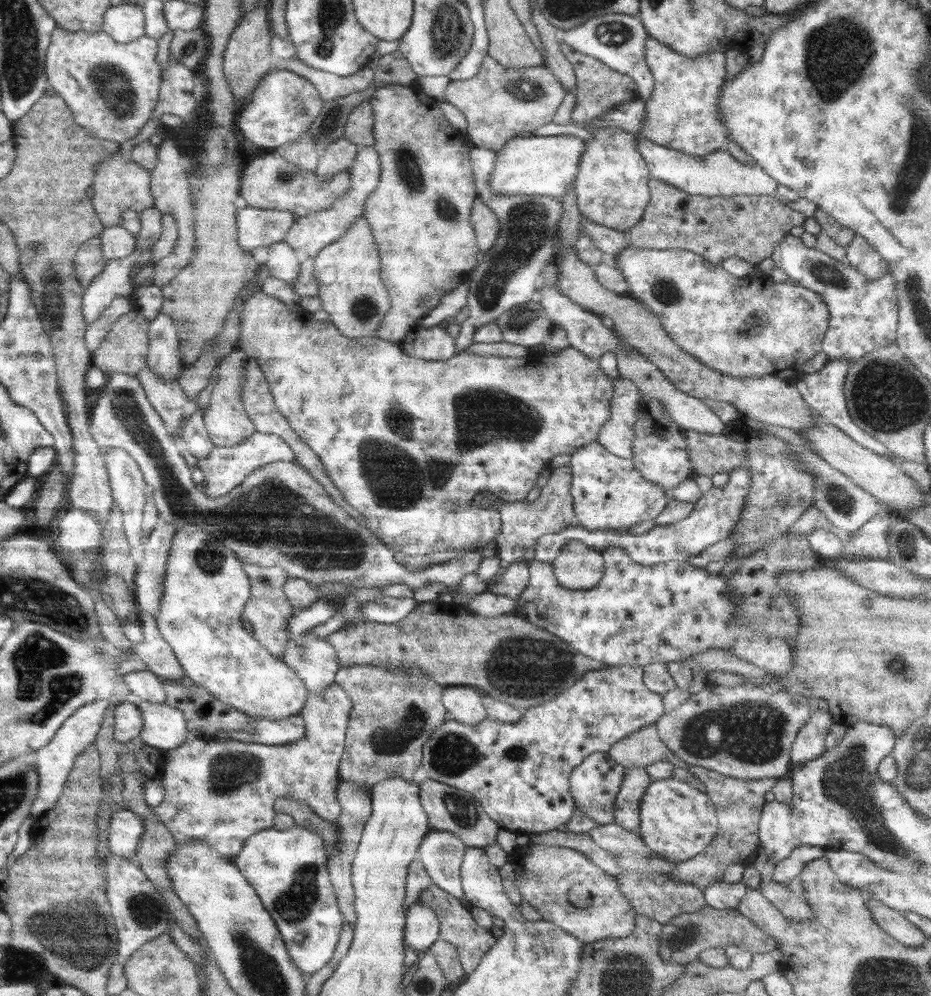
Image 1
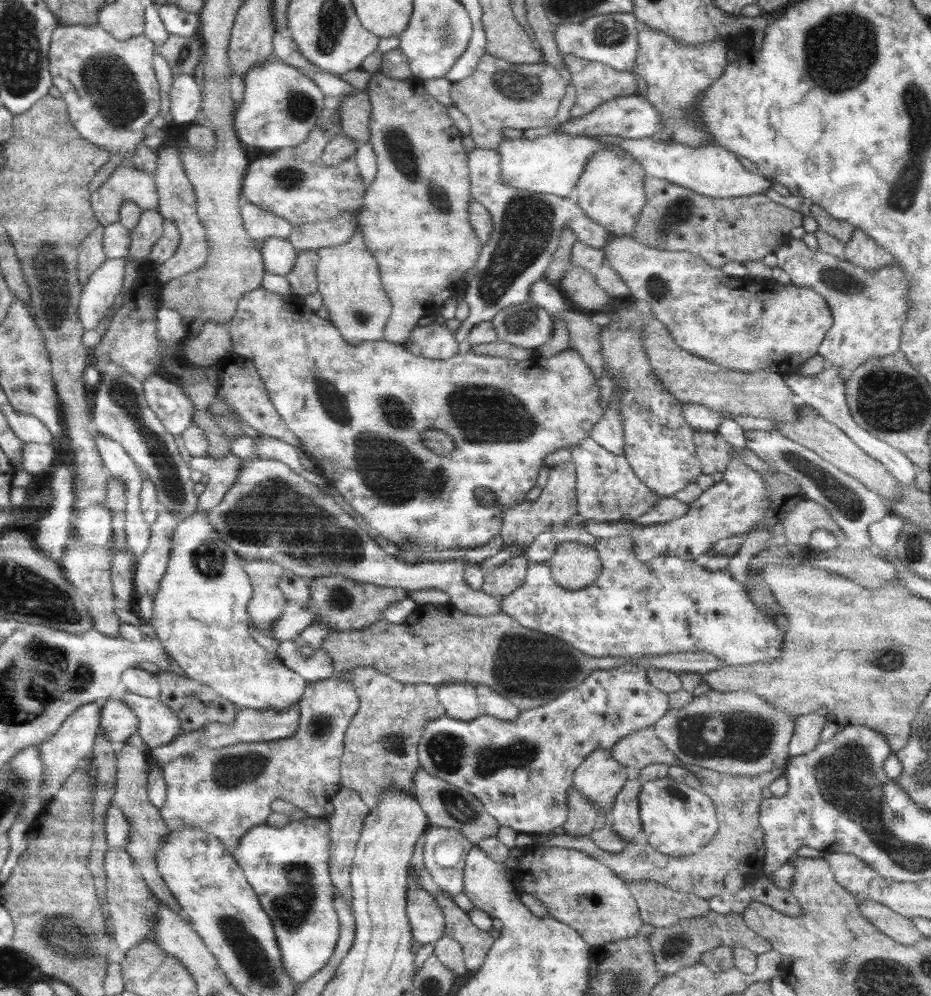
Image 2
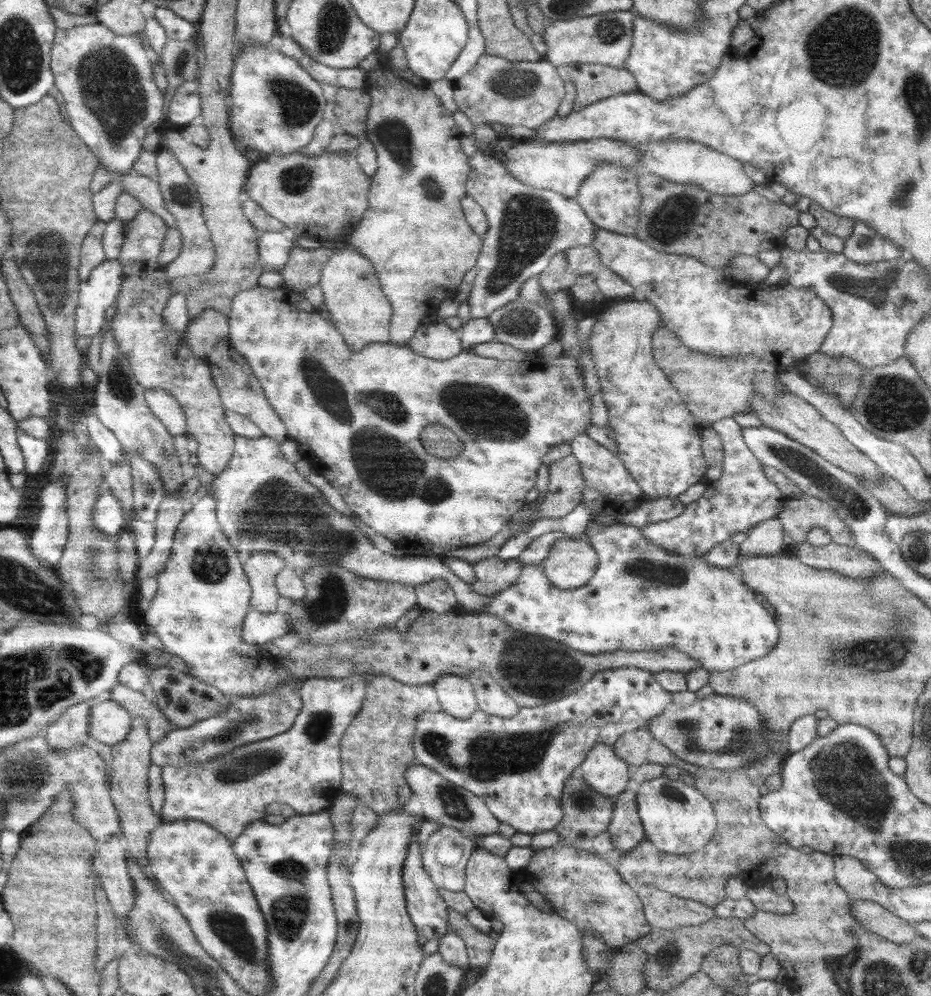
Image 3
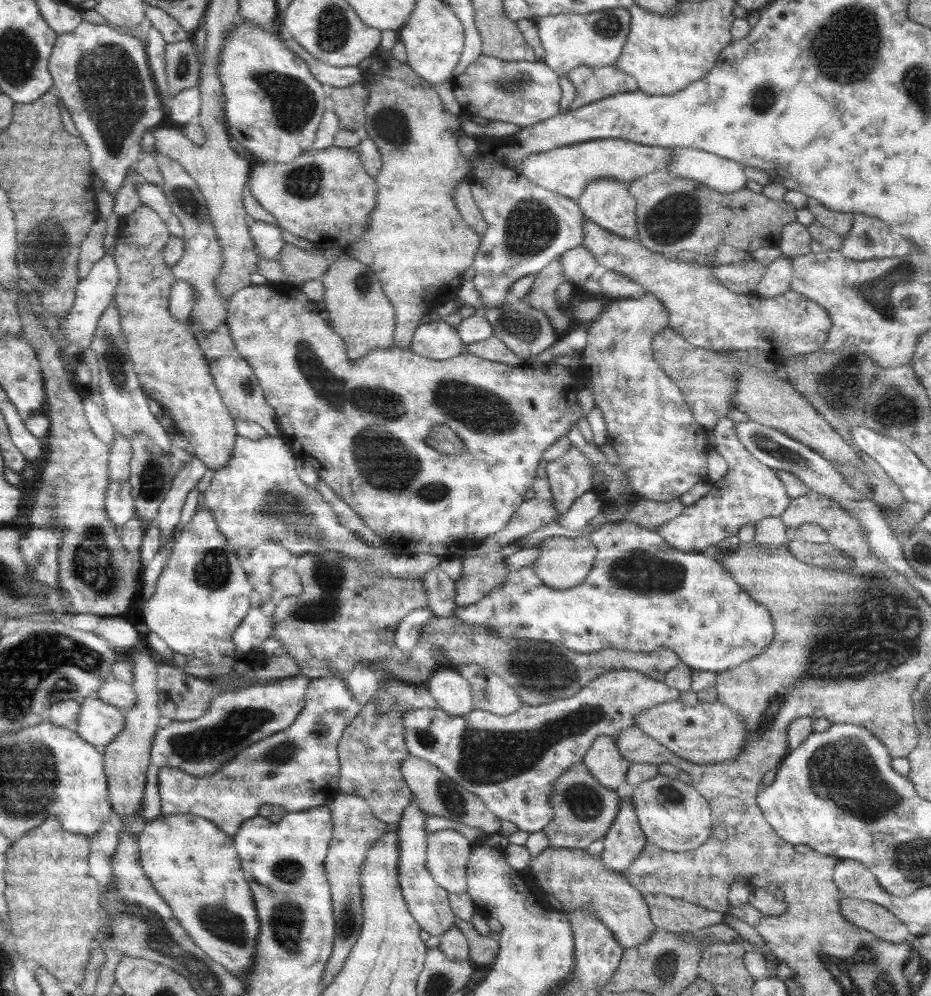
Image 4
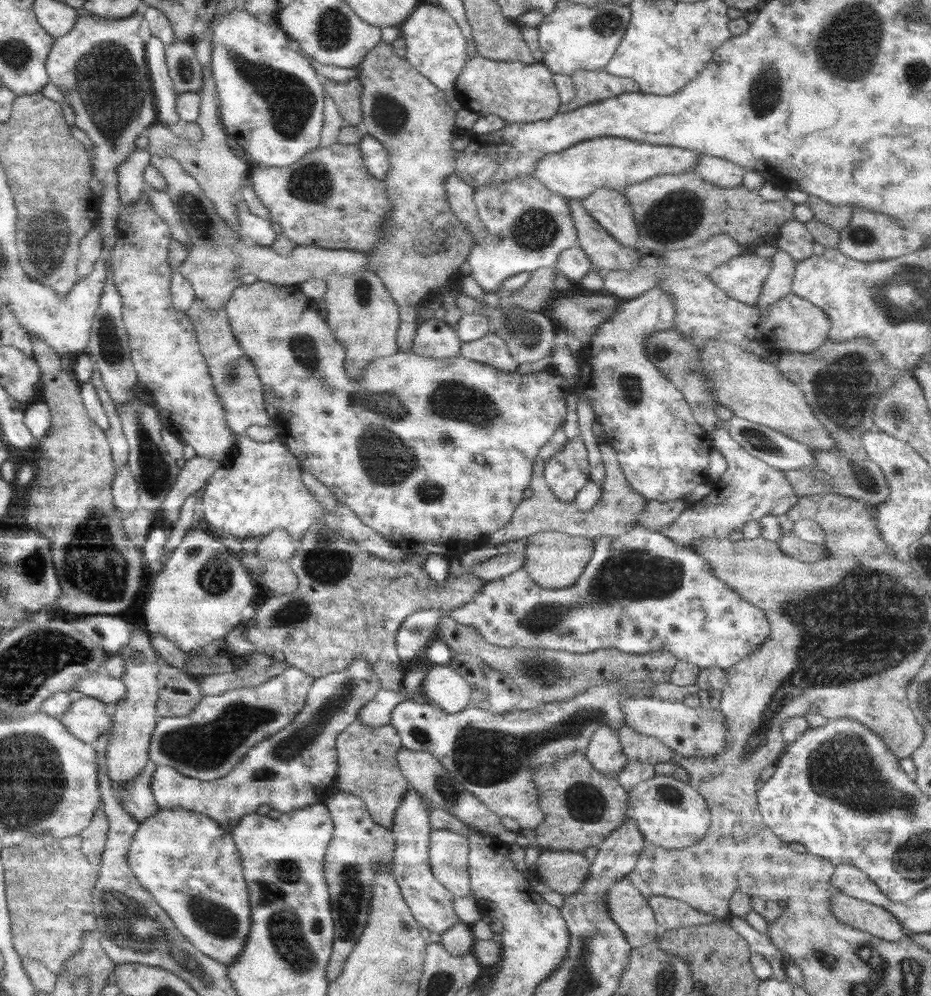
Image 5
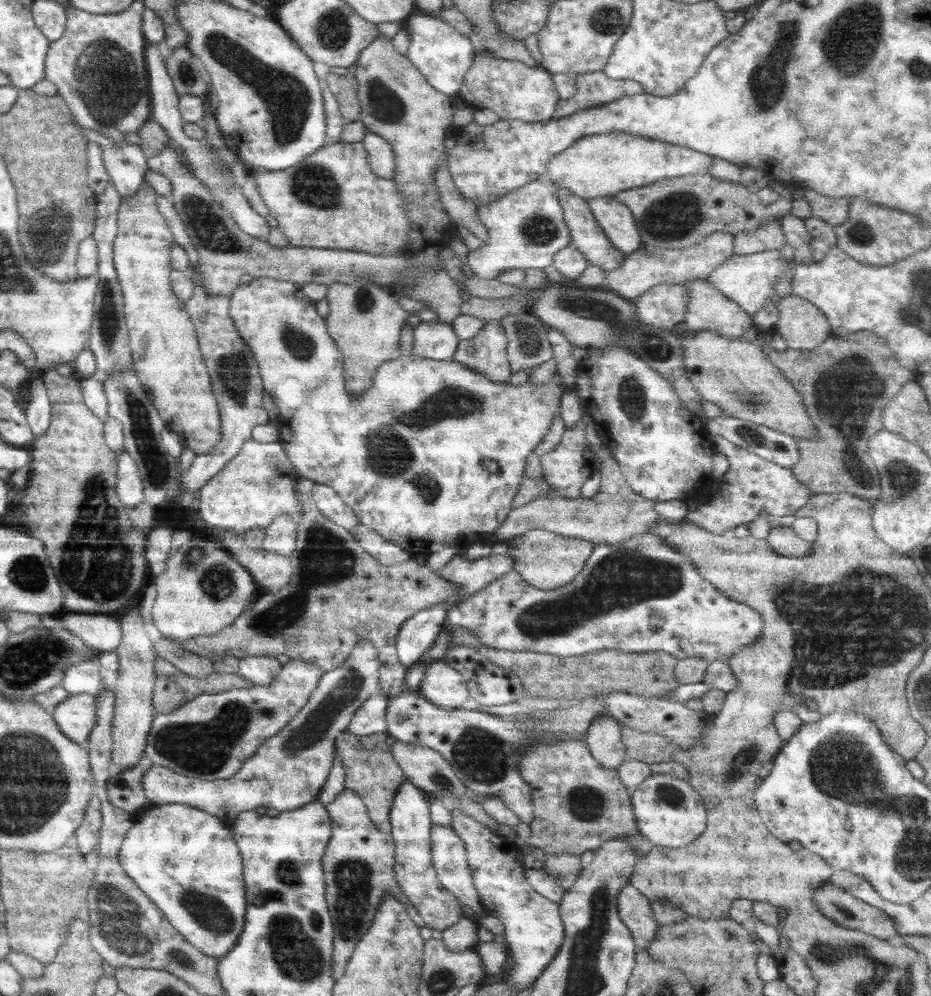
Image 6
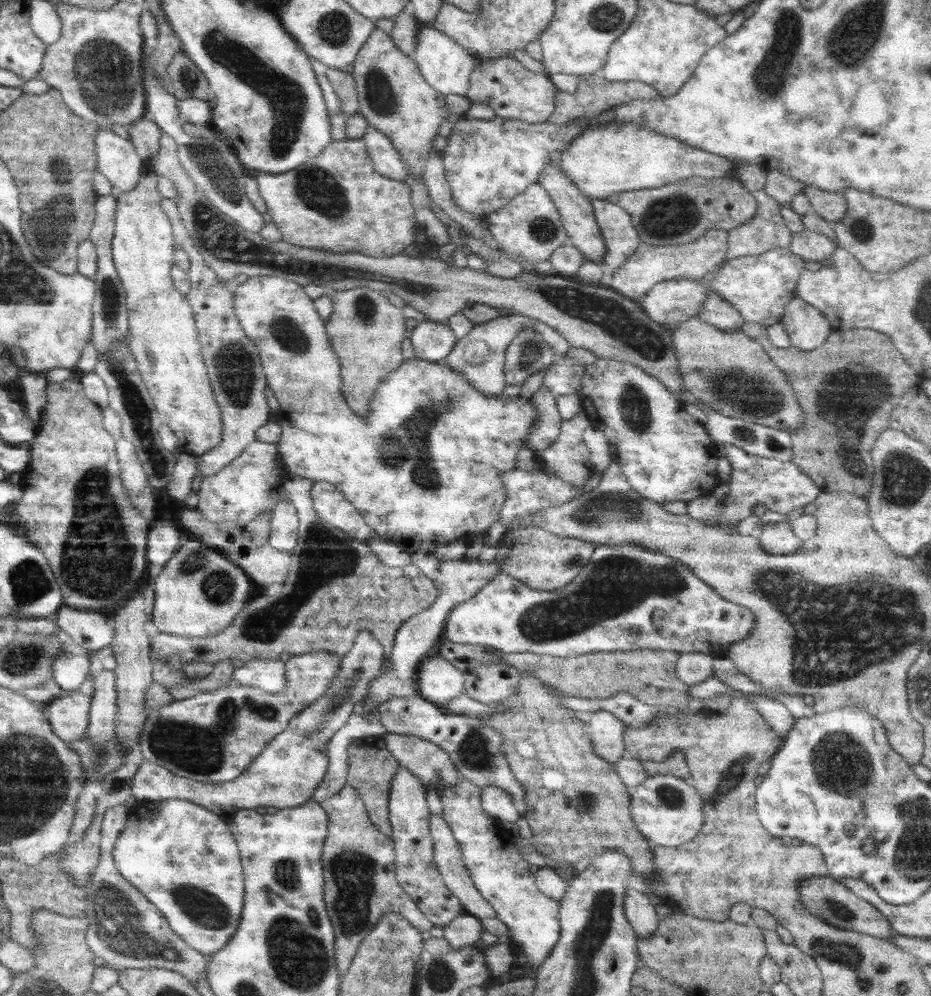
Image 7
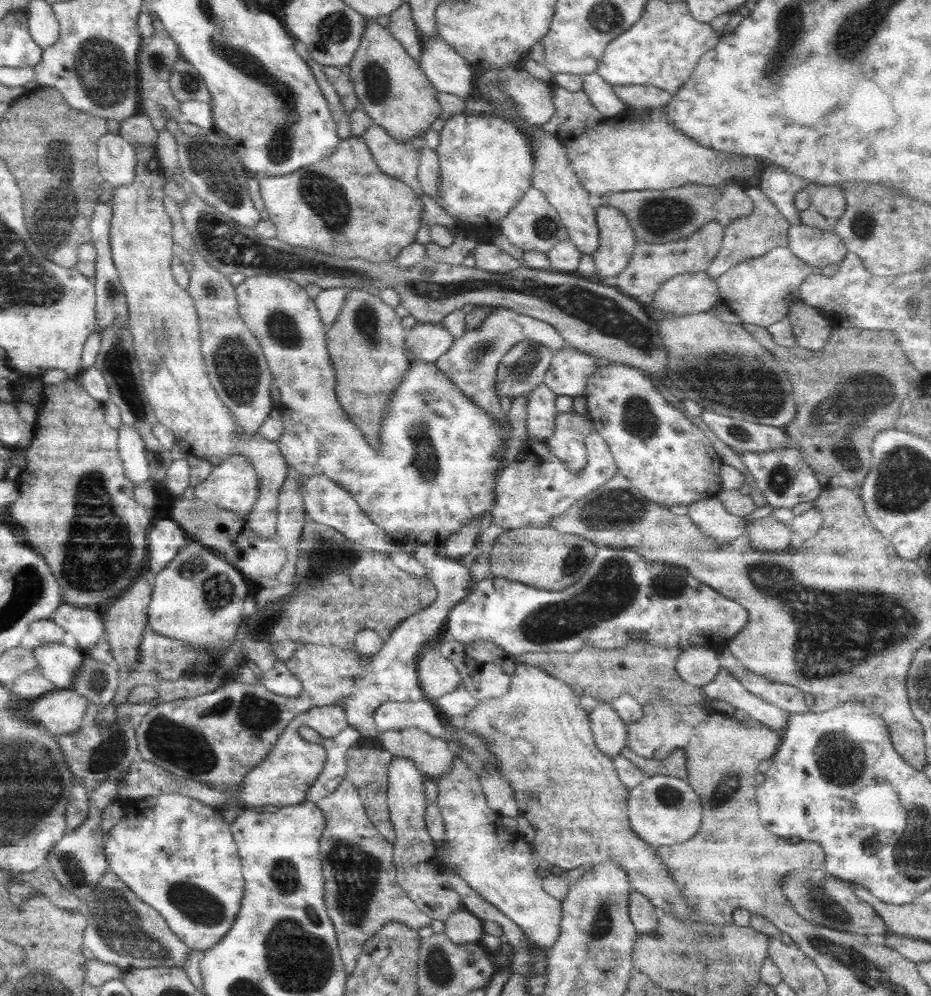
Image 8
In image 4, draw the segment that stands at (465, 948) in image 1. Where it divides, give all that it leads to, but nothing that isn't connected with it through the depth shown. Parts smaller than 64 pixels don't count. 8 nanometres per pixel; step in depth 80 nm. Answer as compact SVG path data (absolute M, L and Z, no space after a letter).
M455 917L455 924L466 937L469 944L469 960L477 965L491 964L499 951L499 942L491 937L481 935L470 921Z

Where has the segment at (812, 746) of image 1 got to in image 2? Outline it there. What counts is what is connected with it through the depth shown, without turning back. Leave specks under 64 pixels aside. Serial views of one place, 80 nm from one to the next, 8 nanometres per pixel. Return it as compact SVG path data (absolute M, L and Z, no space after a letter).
M817 712L799 716L789 742L789 756L810 752L821 741L821 732L828 720L828 715Z

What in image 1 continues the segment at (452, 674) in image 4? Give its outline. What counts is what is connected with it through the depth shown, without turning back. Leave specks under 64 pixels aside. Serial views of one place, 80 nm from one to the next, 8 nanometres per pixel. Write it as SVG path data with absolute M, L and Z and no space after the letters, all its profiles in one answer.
M449 685L442 691L441 699L448 717L460 721L460 724L472 726L488 717L481 701L481 693L476 688Z

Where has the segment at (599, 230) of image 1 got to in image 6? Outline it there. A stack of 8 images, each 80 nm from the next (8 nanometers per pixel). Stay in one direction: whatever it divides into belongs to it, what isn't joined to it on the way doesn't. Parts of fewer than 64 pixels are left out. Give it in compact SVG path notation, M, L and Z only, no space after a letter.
M534 180L496 200L478 205L477 213L487 228L488 240L467 255L466 266L474 275L492 280L503 270L543 269L553 264L554 255L571 245L570 231L555 191L545 180Z

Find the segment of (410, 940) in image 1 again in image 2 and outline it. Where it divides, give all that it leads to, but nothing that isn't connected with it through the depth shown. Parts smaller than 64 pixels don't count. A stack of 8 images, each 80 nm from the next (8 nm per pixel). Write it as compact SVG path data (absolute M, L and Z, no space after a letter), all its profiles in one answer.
M410 875L407 878L407 917L413 940L420 944L436 942L445 935L445 918L435 898Z

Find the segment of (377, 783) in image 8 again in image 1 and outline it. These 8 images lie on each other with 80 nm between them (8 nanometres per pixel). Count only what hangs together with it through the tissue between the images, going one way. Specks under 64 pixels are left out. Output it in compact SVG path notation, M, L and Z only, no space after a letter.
M360 664L341 667L338 670L338 674L335 675L335 683L339 684L347 692L349 699L352 701L352 710L348 717L347 731L345 732L345 749L339 764L339 776L341 776L341 781L351 780L355 782L357 786L370 788L371 793L371 789L376 783L381 780L386 780L389 776L397 776L402 780L412 780L414 778L414 772L416 772L416 769L421 765L423 755L422 745L424 741L428 740L428 737L434 732L435 728L438 728L446 719L450 719L441 699L442 691L446 686L434 682L427 674L428 673L424 673L424 671L420 671L418 667L414 667L414 669L410 669L410 671L408 671L408 669L402 669L402 667L396 667L396 669L390 671L390 669L386 669L386 667Z

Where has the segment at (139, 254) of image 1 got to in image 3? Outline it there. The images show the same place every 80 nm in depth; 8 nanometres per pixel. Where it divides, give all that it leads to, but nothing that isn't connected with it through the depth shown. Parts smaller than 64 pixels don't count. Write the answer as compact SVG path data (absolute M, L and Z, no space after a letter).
M104 259L92 270L91 275L81 281L78 298L79 303L75 308L76 334L80 336L96 336L100 332L104 323L104 314L106 310L115 304L119 290L124 283L123 268L118 259Z

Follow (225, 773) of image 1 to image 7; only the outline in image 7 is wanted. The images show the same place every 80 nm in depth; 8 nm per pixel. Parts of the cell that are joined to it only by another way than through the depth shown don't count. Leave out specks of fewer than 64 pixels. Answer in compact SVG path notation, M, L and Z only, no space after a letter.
M360 631L357 633L350 652L345 655L340 661L340 671L331 680L325 695L295 714L289 720L288 726L282 732L279 732L272 739L272 742L267 744L262 752L258 753L252 764L249 764L248 768L234 780L216 783L200 782L172 774L167 768L144 759L138 765L136 774L132 777L131 792L133 792L133 796L138 798L138 802L146 800L156 802L160 802L160 800L188 800L192 804L198 804L198 806L202 806L210 812L215 812L227 822L231 821L235 813L242 809L255 809L256 807L296 808L310 801L315 788L322 782L327 771L329 763L327 742L346 724L350 715L357 711L360 702L368 694L371 680L383 673L385 652L380 641L376 640L371 632Z

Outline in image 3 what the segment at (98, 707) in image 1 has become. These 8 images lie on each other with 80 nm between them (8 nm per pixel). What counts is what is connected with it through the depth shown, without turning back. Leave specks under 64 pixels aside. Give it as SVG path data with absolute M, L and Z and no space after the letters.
M91 701L69 706L46 728L46 740L57 751L74 745L87 745L89 736L89 710Z

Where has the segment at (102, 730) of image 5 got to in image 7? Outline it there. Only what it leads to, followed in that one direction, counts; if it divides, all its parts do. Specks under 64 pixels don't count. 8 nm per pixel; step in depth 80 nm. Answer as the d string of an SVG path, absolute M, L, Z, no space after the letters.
M70 691L68 696L54 698L43 705L47 720L56 736L73 741L87 734L91 696L78 691Z

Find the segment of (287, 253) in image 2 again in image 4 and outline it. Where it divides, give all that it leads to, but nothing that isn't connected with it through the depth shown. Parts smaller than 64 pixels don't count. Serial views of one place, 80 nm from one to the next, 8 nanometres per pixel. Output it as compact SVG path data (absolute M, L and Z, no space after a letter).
M253 219L249 235L252 237L260 256L268 260L280 261L281 250L286 242L284 242L281 228L278 225Z

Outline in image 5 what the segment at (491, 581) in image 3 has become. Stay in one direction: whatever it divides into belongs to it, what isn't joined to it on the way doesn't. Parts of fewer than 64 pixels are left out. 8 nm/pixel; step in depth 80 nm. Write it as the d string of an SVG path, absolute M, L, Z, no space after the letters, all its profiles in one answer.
M335 525L335 528L324 528L324 526L312 526L308 528L306 536L297 543L294 557L291 559L289 566L296 574L298 579L298 590L292 592L292 594L282 594L282 595L272 595L264 603L257 607L256 615L253 616L251 620L251 625L247 628L245 636L249 642L255 647L255 652L264 652L266 648L271 648L273 652L282 652L286 658L286 662L291 665L291 667L298 668L300 672L313 676L314 678L320 678L321 676L326 676L328 674L334 674L334 672L342 672L346 670L356 658L366 658L366 662L372 666L375 670L375 674L381 682L381 688L386 690L391 690L392 692L400 692L403 690L403 678L405 677L405 672L400 668L400 660L397 653L396 635L400 625L403 620L408 618L413 612L421 610L436 610L439 614L447 614L453 608L464 606L468 602L472 602L478 592L482 592L482 588L488 584L488 580L483 580L471 572L480 566L482 562L486 560L492 560L499 555L496 547L492 546L472 546L467 548L467 551L460 557L460 562L462 564L462 571L459 574L450 574L449 577L443 582L444 586L440 584L434 584L433 578L423 569L418 568L415 564L410 564L407 560L405 561L382 561L377 557L371 556L368 552L365 552L358 544L355 544L351 539L344 537L340 534L341 530Z

